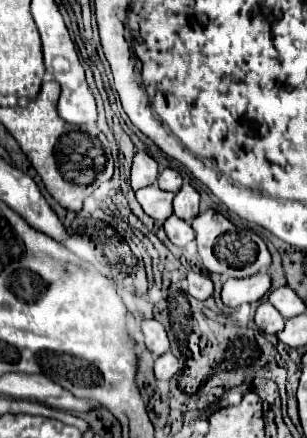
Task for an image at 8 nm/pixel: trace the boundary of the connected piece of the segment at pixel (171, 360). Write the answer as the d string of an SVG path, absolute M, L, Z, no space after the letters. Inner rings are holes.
M165 353L161 355L155 365L153 365L153 371L155 371L155 379L157 381L165 381L165 379L171 379L177 371L179 371L179 361L173 353Z

